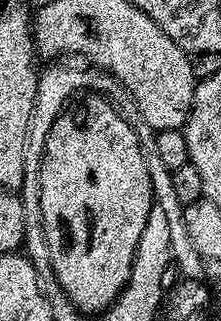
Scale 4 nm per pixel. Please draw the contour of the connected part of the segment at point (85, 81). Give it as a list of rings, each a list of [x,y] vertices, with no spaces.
[[[50,65],[47,71],[43,70],[38,76],[38,92],[36,93],[36,101],[34,102],[34,112],[30,118],[30,136],[26,142],[26,160],[24,161],[24,181],[22,182],[22,189],[20,198],[22,201],[22,208],[24,209],[24,237],[22,238],[22,247],[24,254],[29,259],[32,269],[36,269],[36,277],[40,289],[44,293],[44,297],[51,303],[57,304],[57,299],[63,298],[62,288],[59,287],[54,270],[52,269],[52,257],[48,253],[48,241],[44,237],[44,225],[42,224],[42,214],[40,213],[40,165],[42,164],[42,154],[44,153],[44,145],[48,133],[52,129],[52,125],[56,121],[56,117],[64,110],[64,108],[75,98],[73,97],[77,91],[81,93],[97,93],[103,97],[108,97],[110,104],[116,109],[116,113],[120,113],[120,117],[124,117],[124,121],[128,121],[135,131],[138,127],[147,127],[148,121],[144,121],[144,117],[138,111],[136,101],[130,96],[130,90],[122,83],[117,83],[111,75],[105,74],[97,69],[86,69],[90,71],[77,71],[74,67],[54,67],[58,65]]]

